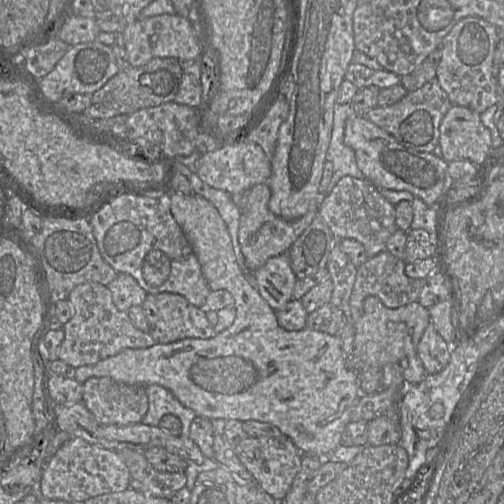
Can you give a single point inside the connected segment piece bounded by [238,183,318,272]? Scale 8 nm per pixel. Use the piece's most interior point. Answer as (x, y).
(262, 235)

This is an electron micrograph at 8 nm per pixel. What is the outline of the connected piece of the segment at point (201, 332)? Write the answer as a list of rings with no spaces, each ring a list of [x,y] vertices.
[[[169,292],[148,294],[141,305],[149,324],[149,334],[158,344],[168,344],[184,339],[210,339],[216,334],[200,308],[189,303],[183,296]]]

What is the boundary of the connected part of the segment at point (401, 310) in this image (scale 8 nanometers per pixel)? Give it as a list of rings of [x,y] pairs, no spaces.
[[[368,296],[364,301],[363,315],[355,323],[354,349],[352,354],[347,356],[348,367],[359,373],[370,367],[382,368],[388,363],[400,363],[407,356],[417,355],[418,344],[430,321],[429,309],[422,306],[419,301],[391,309],[386,307],[377,296]]]

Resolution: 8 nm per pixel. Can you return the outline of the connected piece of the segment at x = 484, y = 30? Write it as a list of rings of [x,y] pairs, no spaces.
[[[477,16],[459,20],[442,39],[439,48],[441,59],[436,70],[440,87],[452,105],[468,107],[478,113],[497,102],[496,87],[492,76],[492,62],[499,30]]]

